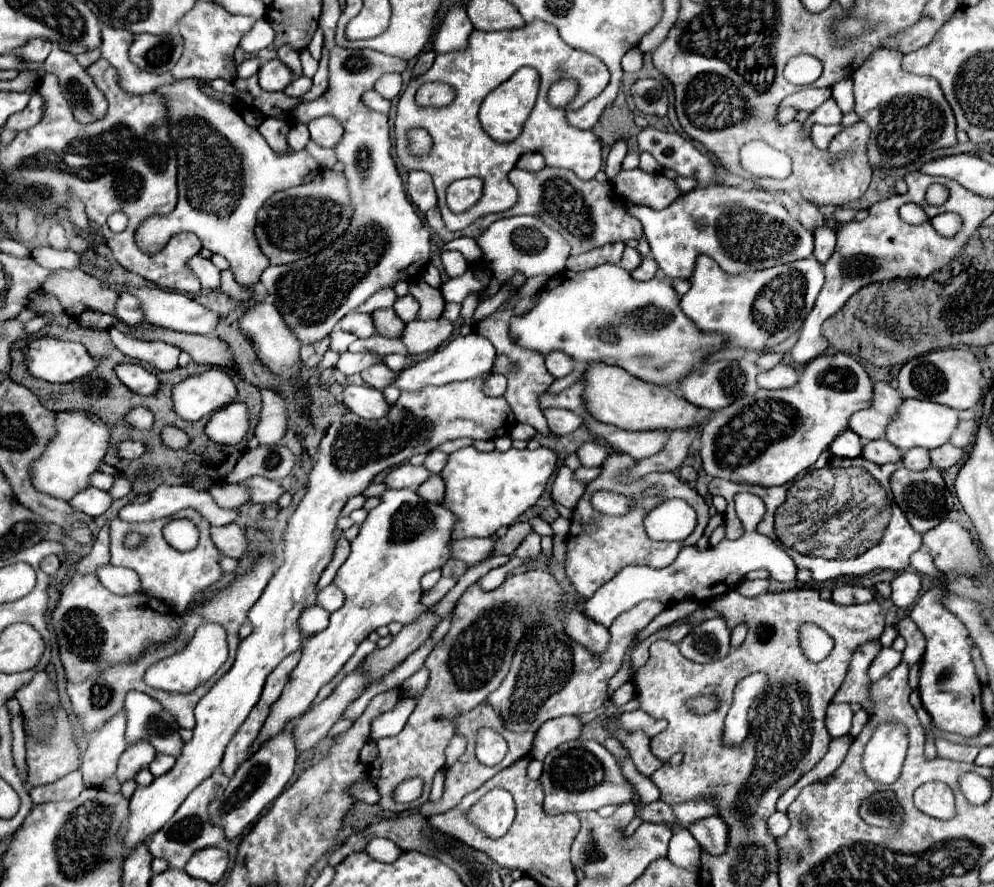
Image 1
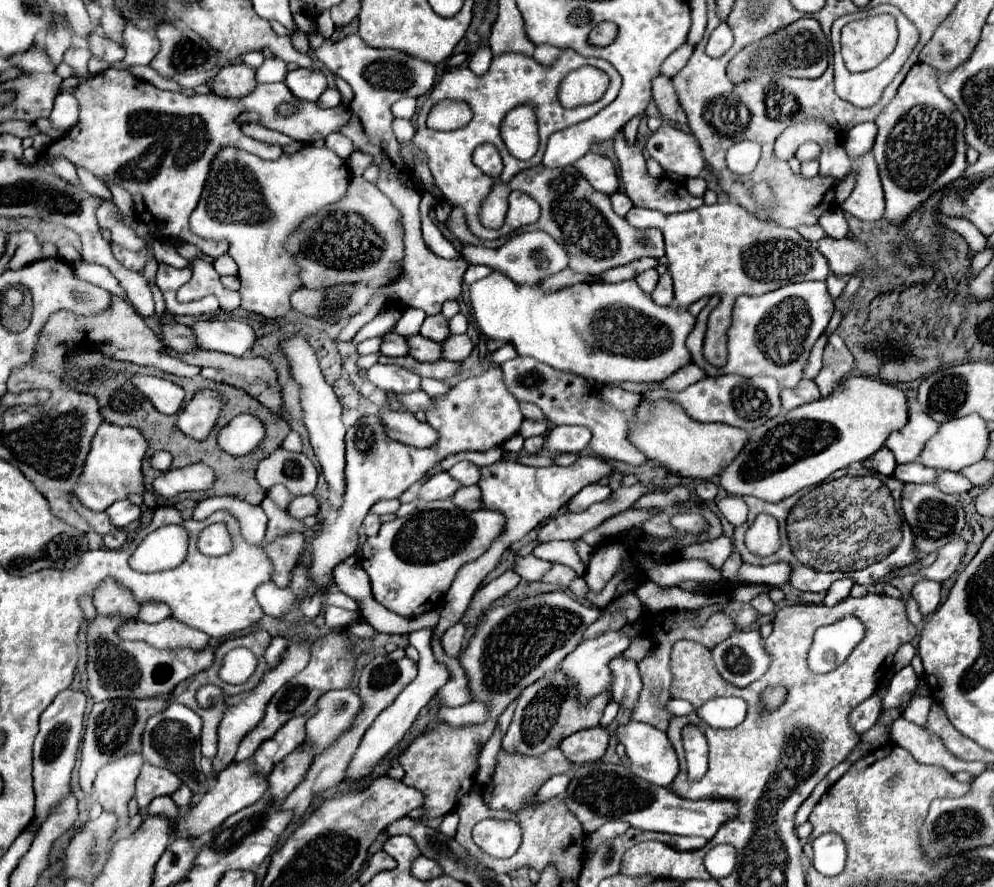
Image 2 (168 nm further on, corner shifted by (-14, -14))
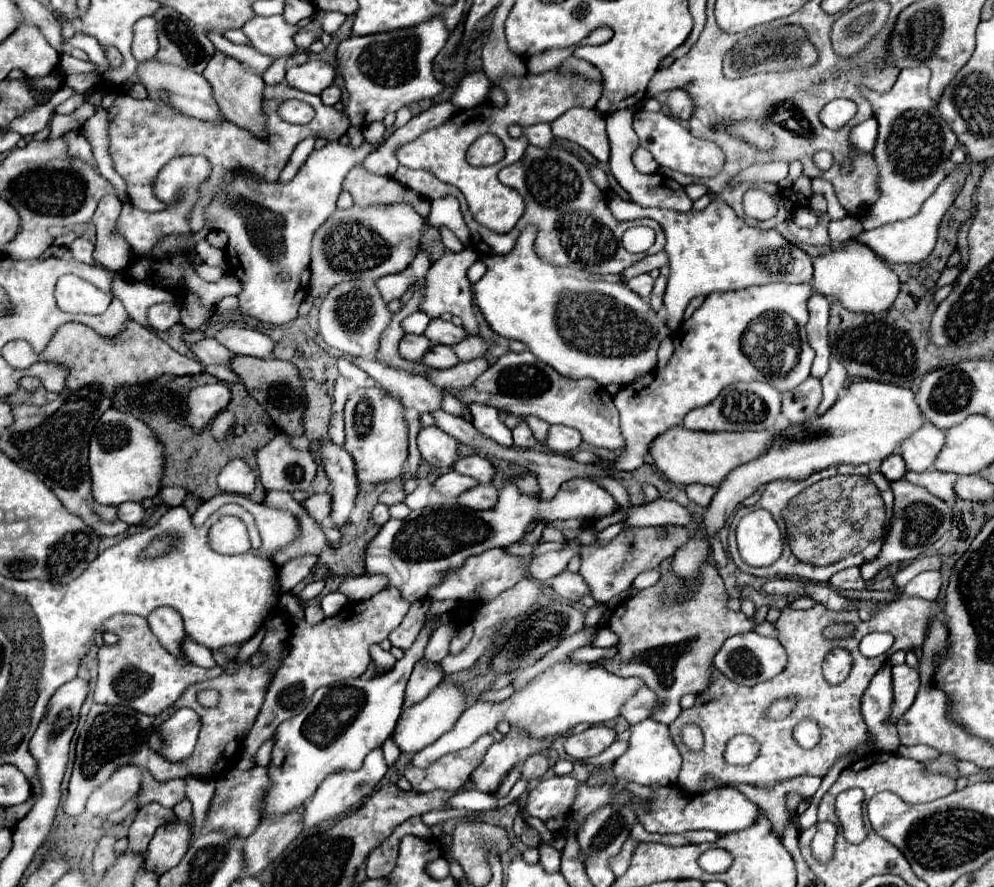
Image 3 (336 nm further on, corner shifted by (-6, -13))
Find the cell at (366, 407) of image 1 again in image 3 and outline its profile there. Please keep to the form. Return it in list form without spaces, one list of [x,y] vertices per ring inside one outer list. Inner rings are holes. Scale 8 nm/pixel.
[[[438,427],[420,429],[418,449],[422,457],[434,467],[452,467],[460,459],[458,441],[452,435],[438,431]]]

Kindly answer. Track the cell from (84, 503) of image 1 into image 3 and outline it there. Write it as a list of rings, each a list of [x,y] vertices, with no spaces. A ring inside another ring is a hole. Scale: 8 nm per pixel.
[[[122,503],[118,505],[118,519],[126,521],[128,525],[138,525],[144,519],[144,505],[142,503]]]

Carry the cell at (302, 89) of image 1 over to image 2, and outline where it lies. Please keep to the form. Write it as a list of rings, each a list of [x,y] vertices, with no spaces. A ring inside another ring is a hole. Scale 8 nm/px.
[[[328,88],[326,92],[322,92],[322,96],[318,98],[318,102],[316,102],[320,108],[334,108],[334,106],[338,106],[340,104],[340,92],[338,90],[332,90],[332,88]]]

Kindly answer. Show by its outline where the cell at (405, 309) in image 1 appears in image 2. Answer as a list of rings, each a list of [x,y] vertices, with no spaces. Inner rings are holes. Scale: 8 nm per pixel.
[[[434,314],[434,316],[426,316],[426,320],[422,322],[420,326],[420,334],[424,338],[430,338],[434,342],[442,342],[450,336],[450,330],[448,330],[448,322],[442,314]]]

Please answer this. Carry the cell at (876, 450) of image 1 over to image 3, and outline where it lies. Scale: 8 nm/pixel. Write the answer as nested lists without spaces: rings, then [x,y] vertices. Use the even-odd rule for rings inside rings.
[[[908,471],[906,473],[906,481],[924,487],[926,491],[930,491],[932,495],[936,495],[936,497],[940,497],[944,501],[956,499],[956,491],[954,491],[956,479],[958,479],[958,475],[942,473],[942,471],[926,471],[926,473]]]

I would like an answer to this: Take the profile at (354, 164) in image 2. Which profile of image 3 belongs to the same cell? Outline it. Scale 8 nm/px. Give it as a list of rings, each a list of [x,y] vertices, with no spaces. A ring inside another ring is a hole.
[[[372,121],[364,127],[364,139],[368,139],[368,143],[380,143],[382,135],[384,135],[384,121]]]

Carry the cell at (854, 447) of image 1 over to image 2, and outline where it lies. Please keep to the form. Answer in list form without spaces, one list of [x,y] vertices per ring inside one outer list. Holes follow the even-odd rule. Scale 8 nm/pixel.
[[[880,448],[874,456],[870,456],[870,460],[864,460],[862,466],[876,472],[876,474],[892,476],[892,472],[896,468],[896,460],[894,460],[892,452],[888,452],[888,448]]]

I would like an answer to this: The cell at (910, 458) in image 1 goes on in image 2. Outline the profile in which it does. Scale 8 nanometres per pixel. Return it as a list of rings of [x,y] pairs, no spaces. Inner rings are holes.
[[[938,472],[936,486],[946,494],[960,494],[972,488],[972,484],[960,472]]]

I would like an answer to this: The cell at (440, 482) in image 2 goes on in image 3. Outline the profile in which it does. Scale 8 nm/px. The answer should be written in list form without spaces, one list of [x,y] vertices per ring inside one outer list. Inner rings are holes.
[[[448,471],[444,475],[440,475],[434,483],[434,487],[444,495],[444,497],[458,497],[464,491],[472,489],[474,485],[478,485],[478,481],[474,477],[468,475],[458,475],[456,471]]]

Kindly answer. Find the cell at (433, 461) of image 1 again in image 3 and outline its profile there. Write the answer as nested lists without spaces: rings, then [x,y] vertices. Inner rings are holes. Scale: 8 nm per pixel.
[[[468,455],[468,457],[462,457],[456,465],[454,465],[454,471],[462,473],[462,475],[470,475],[474,479],[478,479],[480,483],[490,483],[496,475],[496,469],[494,465],[480,457],[480,455]]]

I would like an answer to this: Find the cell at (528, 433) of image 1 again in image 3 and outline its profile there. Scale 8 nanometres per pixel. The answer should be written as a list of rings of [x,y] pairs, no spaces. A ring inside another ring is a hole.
[[[520,421],[514,429],[512,429],[512,435],[514,435],[514,445],[520,447],[520,449],[532,449],[536,445],[536,439],[530,431],[530,427],[526,425],[526,421]]]

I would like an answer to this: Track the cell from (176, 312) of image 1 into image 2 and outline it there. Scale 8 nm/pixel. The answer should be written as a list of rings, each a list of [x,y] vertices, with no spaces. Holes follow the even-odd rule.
[[[198,320],[190,328],[200,348],[232,356],[246,356],[256,340],[252,328],[240,320]]]

